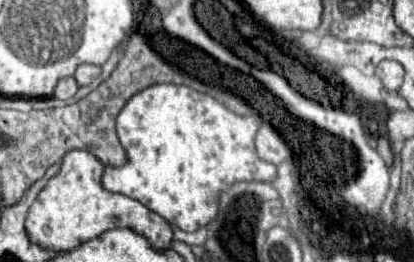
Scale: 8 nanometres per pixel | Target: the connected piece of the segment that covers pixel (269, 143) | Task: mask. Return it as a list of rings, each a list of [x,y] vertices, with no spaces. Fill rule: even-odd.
[[[264,122],[256,134],[256,150],[262,160],[276,166],[290,156],[290,148],[268,122]]]

